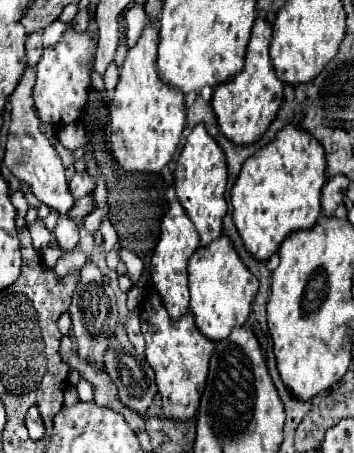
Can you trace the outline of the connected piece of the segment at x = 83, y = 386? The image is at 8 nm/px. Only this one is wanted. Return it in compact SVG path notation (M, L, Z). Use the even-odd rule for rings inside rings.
M81 377L81 379L79 379L79 383L77 383L77 391L79 391L79 399L81 399L81 401L93 401L95 385Z

